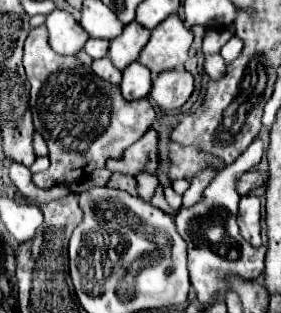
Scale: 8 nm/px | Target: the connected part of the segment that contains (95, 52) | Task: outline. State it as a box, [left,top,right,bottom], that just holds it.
[85,38,109,58]

